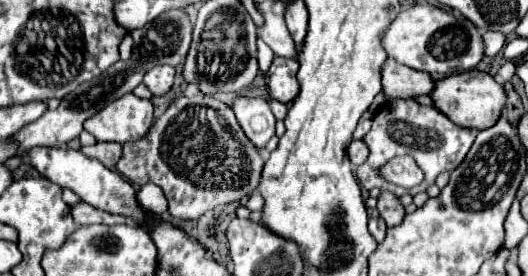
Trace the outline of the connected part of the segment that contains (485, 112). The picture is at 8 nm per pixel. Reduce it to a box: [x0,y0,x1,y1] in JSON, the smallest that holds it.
[432,70,506,130]

